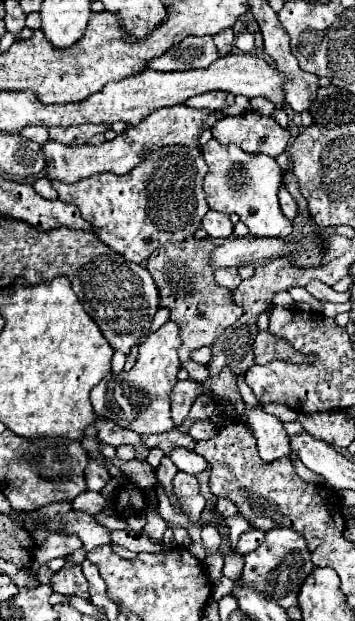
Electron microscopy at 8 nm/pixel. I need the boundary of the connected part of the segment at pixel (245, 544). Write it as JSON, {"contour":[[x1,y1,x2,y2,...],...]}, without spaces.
{"contour":[[250,529,248,533,240,535,240,539,238,539,238,547,236,547,236,549,238,549,240,555,246,555,246,553,254,551,262,541,264,541,264,531]]}

